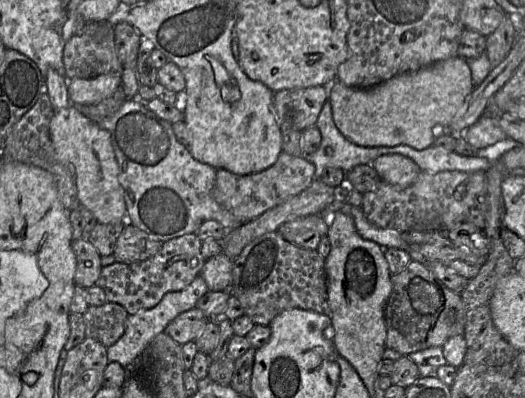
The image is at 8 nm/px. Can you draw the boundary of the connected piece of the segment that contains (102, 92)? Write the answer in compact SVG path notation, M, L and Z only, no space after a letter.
M121 72L99 75L91 79L68 80L72 105L97 104L109 97L121 86Z

